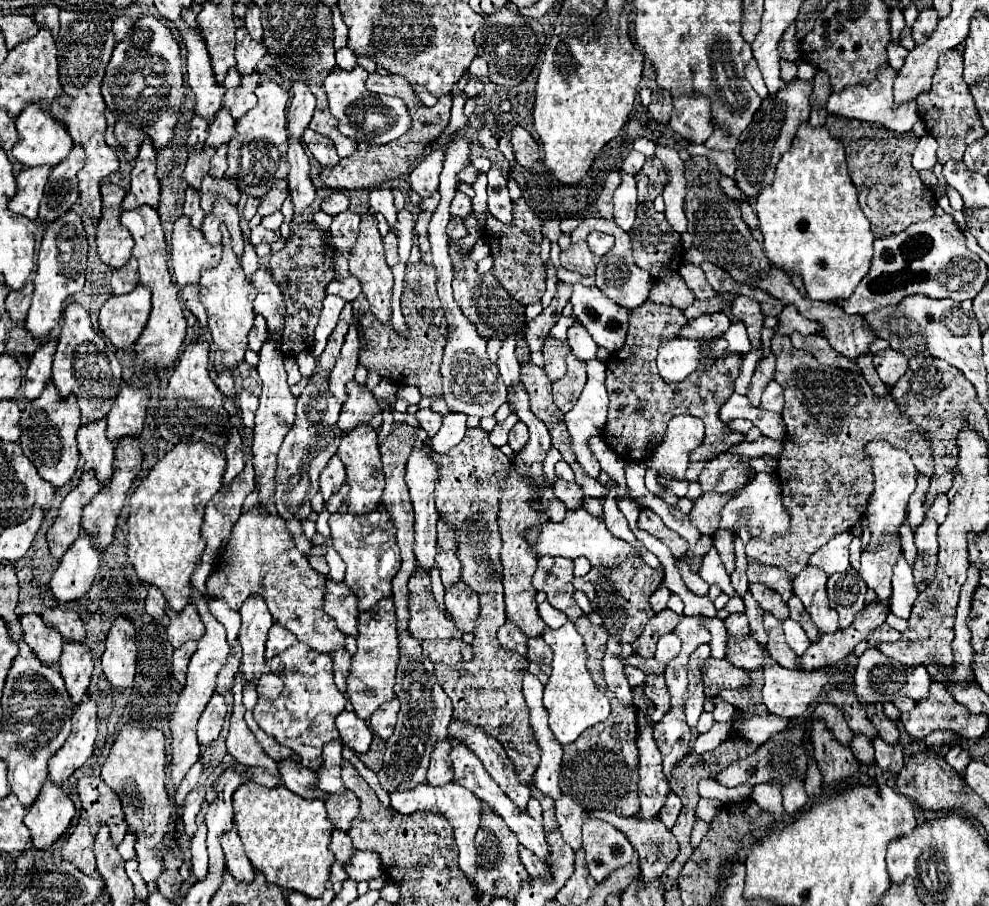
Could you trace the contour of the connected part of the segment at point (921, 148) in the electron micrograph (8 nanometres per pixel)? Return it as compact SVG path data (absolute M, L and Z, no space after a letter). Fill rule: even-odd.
M923 135L912 155L912 165L918 171L933 169L937 163L938 143L932 135Z

